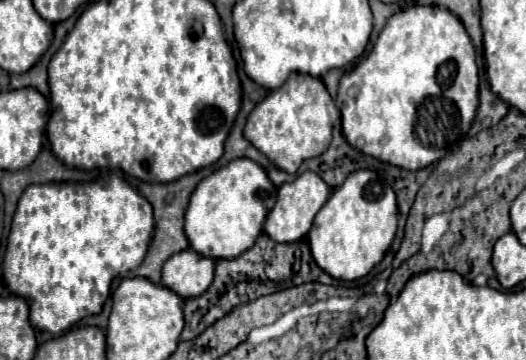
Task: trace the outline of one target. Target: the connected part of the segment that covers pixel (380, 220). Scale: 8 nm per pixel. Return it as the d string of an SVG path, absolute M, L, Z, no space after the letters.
M362 169L332 191L328 203L318 211L312 231L308 233L308 245L314 261L322 271L334 279L354 281L370 273L370 269L382 261L388 251L398 223L396 195L392 187L374 171Z

